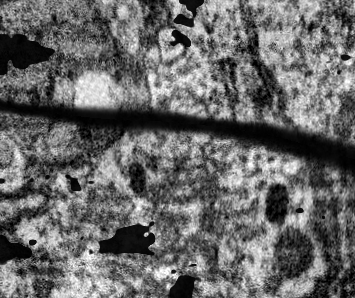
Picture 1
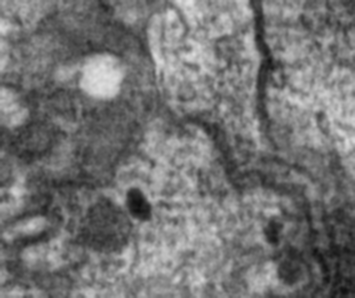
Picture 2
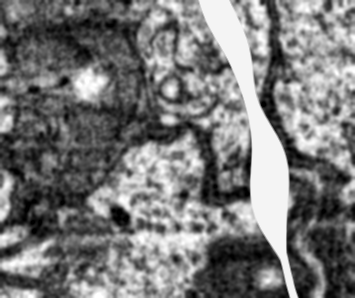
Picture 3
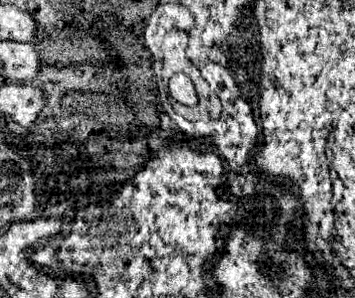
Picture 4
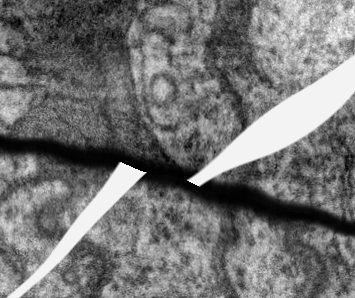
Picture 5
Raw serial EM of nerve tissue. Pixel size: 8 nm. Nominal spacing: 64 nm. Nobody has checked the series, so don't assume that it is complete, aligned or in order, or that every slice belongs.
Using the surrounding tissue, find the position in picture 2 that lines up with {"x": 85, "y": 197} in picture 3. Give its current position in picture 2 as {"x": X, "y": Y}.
{"x": 107, "y": 189}

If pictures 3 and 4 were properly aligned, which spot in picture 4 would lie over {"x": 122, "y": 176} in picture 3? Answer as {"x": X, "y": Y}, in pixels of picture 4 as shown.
{"x": 153, "y": 164}

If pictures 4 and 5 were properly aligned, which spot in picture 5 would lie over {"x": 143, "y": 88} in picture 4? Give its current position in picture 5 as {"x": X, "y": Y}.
{"x": 119, "y": 97}

